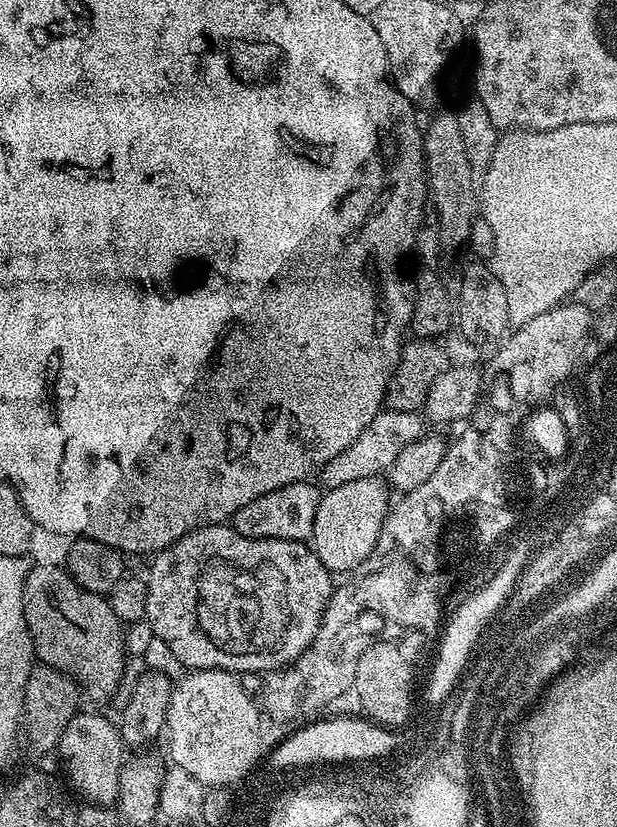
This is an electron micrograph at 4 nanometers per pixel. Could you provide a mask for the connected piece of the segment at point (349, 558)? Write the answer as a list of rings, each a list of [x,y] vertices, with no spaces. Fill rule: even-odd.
[[[374,476],[329,488],[321,495],[310,547],[329,572],[351,574],[371,556],[390,511],[388,492],[389,485],[380,476]]]

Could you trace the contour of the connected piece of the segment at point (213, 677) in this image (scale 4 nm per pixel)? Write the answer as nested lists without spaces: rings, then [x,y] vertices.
[[[202,668],[184,675],[188,676],[175,681],[168,703],[166,732],[172,735],[168,740],[171,763],[186,770],[191,777],[208,788],[213,788],[215,783],[223,785],[226,780],[244,778],[260,763],[266,752],[264,728],[260,725],[260,712],[255,702],[248,697],[247,690],[231,672],[223,672],[220,668]]]

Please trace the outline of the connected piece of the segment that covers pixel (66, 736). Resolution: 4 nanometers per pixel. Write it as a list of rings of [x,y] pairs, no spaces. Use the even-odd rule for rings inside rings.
[[[78,712],[66,726],[56,747],[62,770],[85,797],[113,805],[119,797],[120,773],[123,771],[124,743],[115,721],[96,712]]]

